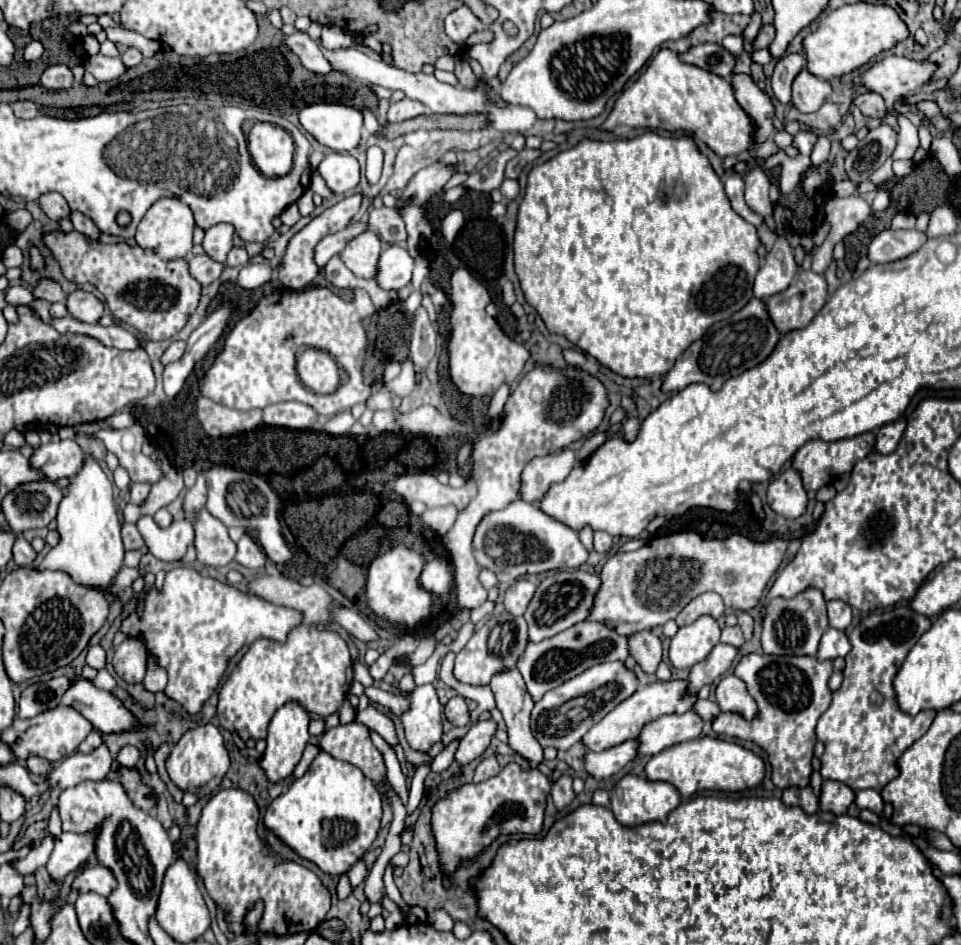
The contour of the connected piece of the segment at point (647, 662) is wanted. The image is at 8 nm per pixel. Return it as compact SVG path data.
M650 630L634 632L628 638L628 650L630 650L630 656L636 660L636 664L646 674L656 672L656 668L662 660L662 642L656 634L652 634Z

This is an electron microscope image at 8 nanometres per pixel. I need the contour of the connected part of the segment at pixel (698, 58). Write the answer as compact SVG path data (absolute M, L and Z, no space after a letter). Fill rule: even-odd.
M696 44L692 46L686 56L680 56L682 62L698 66L702 70L710 70L712 74L718 74L722 78L728 78L734 70L736 60L730 56L730 52L726 52L720 44Z

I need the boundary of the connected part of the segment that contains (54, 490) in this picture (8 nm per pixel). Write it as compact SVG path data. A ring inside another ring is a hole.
M28 482L14 488L2 500L2 512L14 532L46 528L58 512L62 488L52 482Z

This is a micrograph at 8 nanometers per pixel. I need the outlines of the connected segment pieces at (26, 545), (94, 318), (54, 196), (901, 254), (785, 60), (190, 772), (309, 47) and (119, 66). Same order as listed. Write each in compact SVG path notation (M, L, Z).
M16 536L14 550L12 550L12 560L14 560L18 566L30 566L34 558L36 558L36 552L32 550L30 542L28 542L24 536Z
M74 290L72 294L68 294L66 308L72 318L86 324L96 324L104 314L102 302L94 294L88 294L84 290Z
M46 192L46 194L42 194L40 200L38 200L38 204L46 212L46 216L52 218L52 220L68 218L68 214L70 214L70 208L68 208L64 196L60 196L58 192Z
M882 230L868 246L870 262L884 264L906 258L926 242L926 234L918 230Z
M786 54L776 62L776 68L770 80L772 80L772 92L782 104L790 102L790 84L796 78L796 74L802 70L804 62L806 60L802 54Z
M206 724L206 726L198 726L194 730L188 730L180 742L172 748L168 760L168 774L170 778L176 782L176 786L184 792L196 792L200 798L208 798L222 782L230 760L228 760L228 752L224 746L224 740L218 732L218 728L214 724Z
M304 32L298 34L290 34L284 44L300 58L302 66L314 74L330 74L334 68L330 66L330 62L326 62L326 56L322 54L322 50L318 48L318 44L314 40L310 40Z
M96 54L92 58L88 58L84 62L84 68L98 80L98 82L106 82L106 80L114 80L120 74L126 72L126 66L122 64L120 58L108 58L104 54Z

